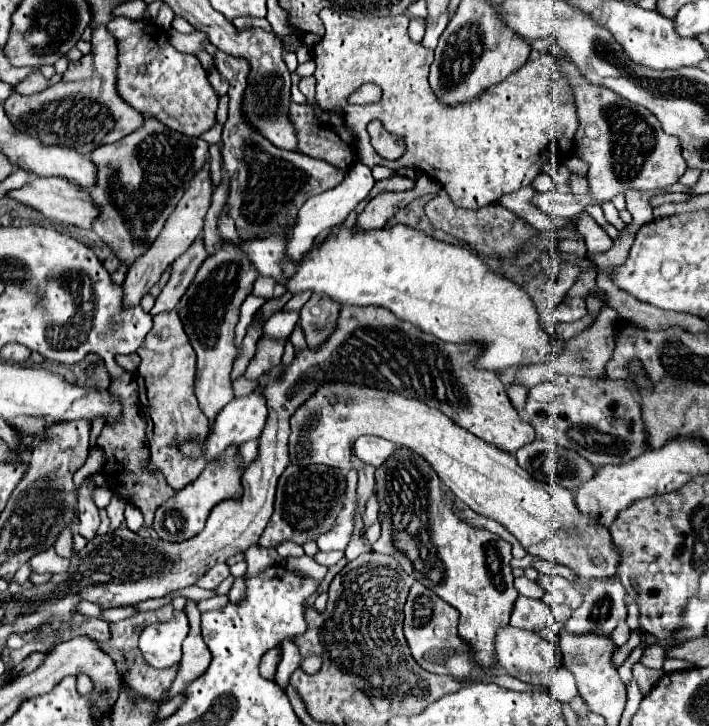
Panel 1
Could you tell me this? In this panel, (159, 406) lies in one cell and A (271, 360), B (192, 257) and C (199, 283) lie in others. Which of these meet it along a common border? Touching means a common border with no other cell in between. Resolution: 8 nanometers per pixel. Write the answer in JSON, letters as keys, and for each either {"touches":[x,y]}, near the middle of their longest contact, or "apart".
{"A":"apart","B":{"touches":[163,311]},"C":{"touches":[195,392]}}

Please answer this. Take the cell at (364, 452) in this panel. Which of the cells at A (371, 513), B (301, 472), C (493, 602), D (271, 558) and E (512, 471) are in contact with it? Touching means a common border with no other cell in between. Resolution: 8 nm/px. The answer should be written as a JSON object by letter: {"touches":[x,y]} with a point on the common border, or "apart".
{"A":"apart","B":"apart","C":{"touches":[388,456]},"D":"apart","E":{"touches":[369,434]}}

